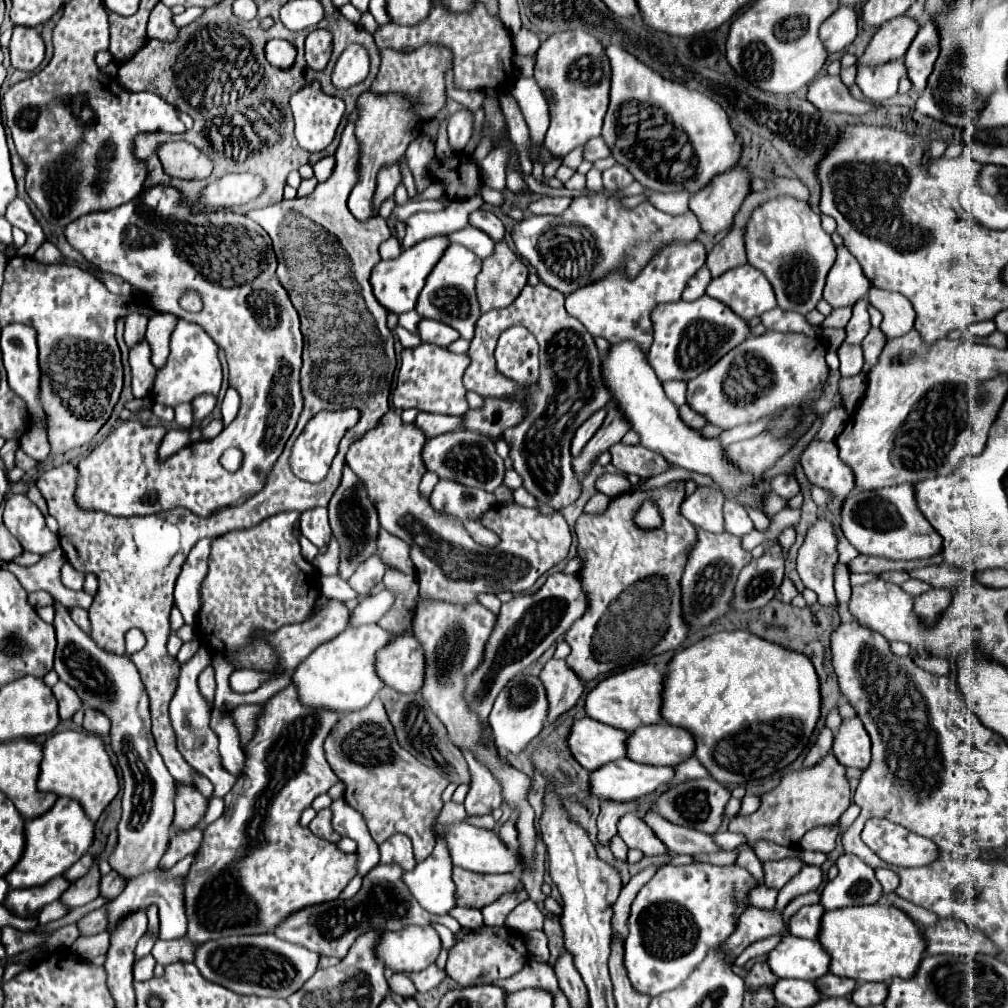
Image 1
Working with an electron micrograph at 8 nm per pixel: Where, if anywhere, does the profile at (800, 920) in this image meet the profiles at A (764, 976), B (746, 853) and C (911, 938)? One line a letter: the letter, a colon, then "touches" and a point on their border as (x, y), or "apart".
A: apart
B: apart
C: touches (820, 925)

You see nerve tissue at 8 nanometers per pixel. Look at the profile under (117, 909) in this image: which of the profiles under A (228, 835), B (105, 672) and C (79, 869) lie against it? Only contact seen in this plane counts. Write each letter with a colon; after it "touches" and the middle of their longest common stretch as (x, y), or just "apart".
A: touches (184, 914)
B: touches (143, 876)
C: apart

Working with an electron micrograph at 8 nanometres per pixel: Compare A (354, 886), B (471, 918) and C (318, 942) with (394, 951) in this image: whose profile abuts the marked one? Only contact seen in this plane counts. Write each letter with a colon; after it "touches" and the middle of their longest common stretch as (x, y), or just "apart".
A: apart
B: apart
C: touches (407, 926)

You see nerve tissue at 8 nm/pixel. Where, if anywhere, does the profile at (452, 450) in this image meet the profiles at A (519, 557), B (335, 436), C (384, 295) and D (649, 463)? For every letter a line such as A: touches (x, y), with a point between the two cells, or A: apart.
A: touches (421, 456)
B: apart
C: apart
D: apart

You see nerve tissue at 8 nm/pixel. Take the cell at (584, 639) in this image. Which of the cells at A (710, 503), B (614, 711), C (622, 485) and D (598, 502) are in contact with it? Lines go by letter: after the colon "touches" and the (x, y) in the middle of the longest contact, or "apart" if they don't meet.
A: touches (685, 516)
B: touches (627, 668)
C: touches (622, 493)
D: touches (600, 511)

